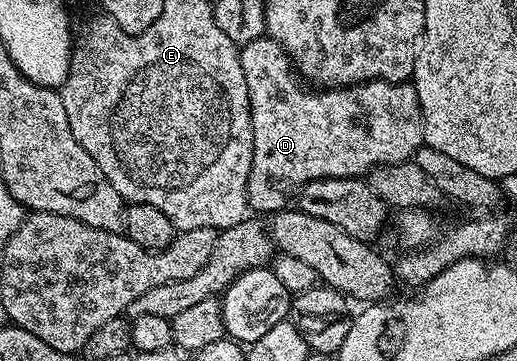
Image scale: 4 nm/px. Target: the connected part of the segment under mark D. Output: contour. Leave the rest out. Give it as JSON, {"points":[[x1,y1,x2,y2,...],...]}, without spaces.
{"points":[[261,37,257,40,249,40,239,47,239,63,241,72,245,72,245,84,249,88,249,104,251,105,251,127,253,128,253,160,249,168,249,180,247,181,247,205,252,211,267,210,274,212,284,209,287,202,298,195,299,190,313,180,322,178,358,178,366,175,374,166,384,166,394,162,410,162,418,152,423,141,423,117,421,116,421,104,417,100,417,92,410,81,406,82,364,82,353,86,337,86,334,88,306,88,297,77,297,71,291,64,291,58,285,52,285,48,277,40,269,37]]}

